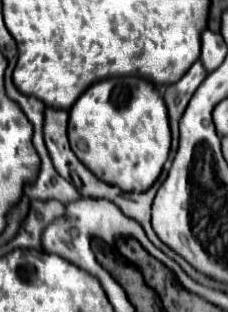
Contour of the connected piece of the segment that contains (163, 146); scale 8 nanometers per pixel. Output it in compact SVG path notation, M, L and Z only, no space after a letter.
M119 76L95 82L69 110L69 142L75 156L103 182L123 192L145 192L159 178L171 148L165 102L143 78Z

